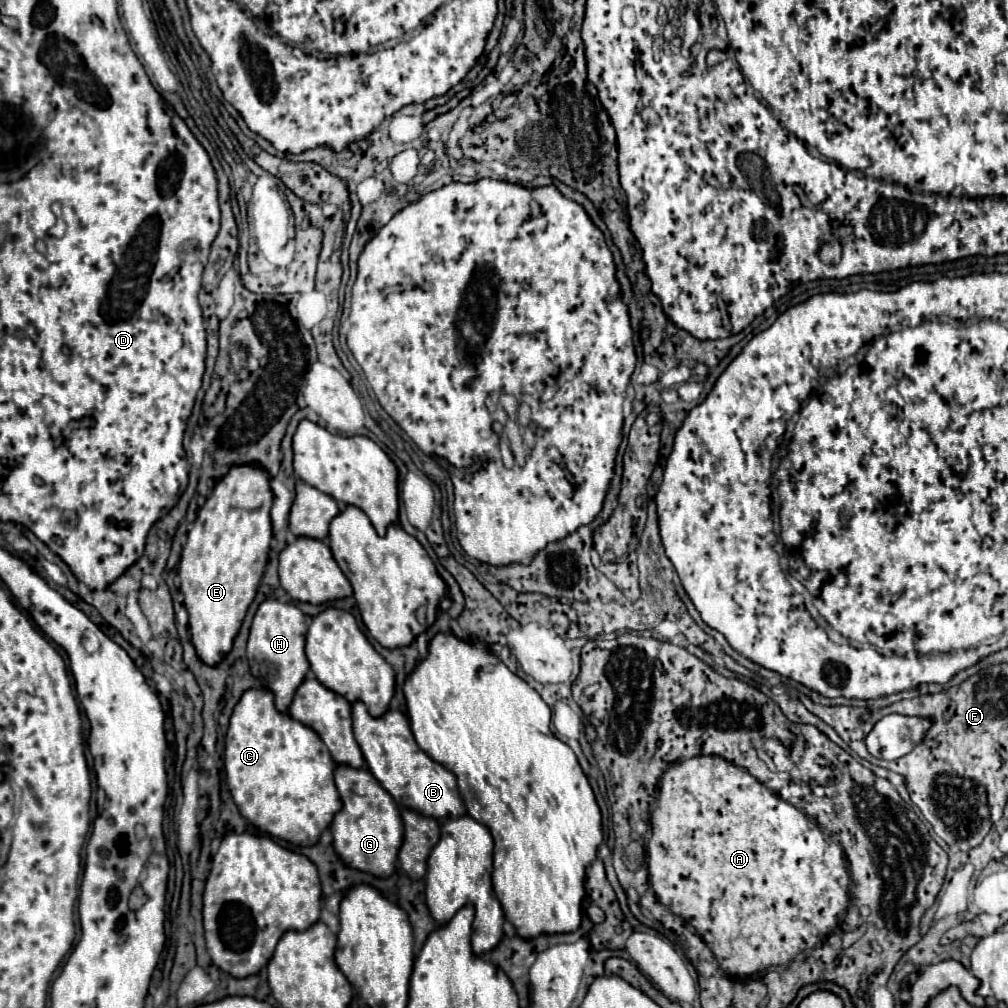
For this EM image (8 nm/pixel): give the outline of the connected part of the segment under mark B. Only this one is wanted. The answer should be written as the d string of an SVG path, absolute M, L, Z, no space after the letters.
M363 702L351 706L353 714L353 734L361 746L363 758L371 774L381 782L381 786L393 796L399 806L419 810L431 818L459 818L465 814L465 804L461 800L455 774L445 766L435 762L427 752L423 752L409 728L409 720L401 710L387 710L383 716L375 718L367 712Z

